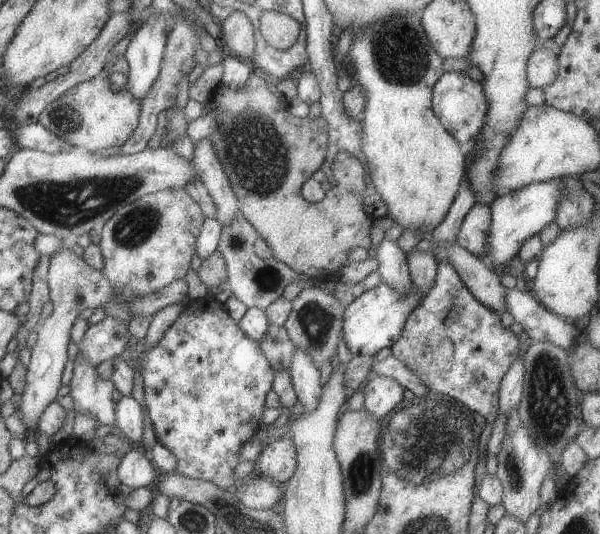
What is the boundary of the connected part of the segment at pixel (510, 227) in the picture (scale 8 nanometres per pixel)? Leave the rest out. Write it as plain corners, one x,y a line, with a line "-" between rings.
554,177
545,181
525,184
523,187
509,190
492,199
488,204
492,215
487,238
488,248
482,261
491,267
510,260
517,254
520,245
527,238
538,235
544,226
555,221
557,204
563,196
564,187
561,177

